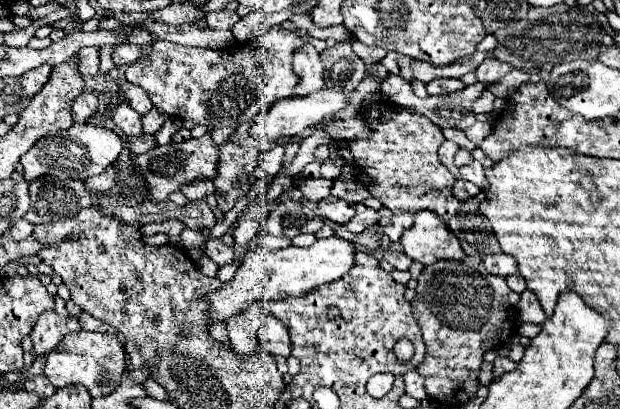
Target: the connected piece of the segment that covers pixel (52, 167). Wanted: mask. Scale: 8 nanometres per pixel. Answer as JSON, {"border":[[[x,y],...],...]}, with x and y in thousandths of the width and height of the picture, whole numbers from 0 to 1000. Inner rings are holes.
{"border":[[[118,301],[111,315],[95,320],[89,330],[66,335],[34,389],[34,403],[40,408],[40,438],[53,443],[66,428],[89,428],[95,438],[137,438],[147,428],[163,423],[173,403],[189,394],[189,384],[198,369],[198,340],[166,311],[166,306],[124,306]]]}

